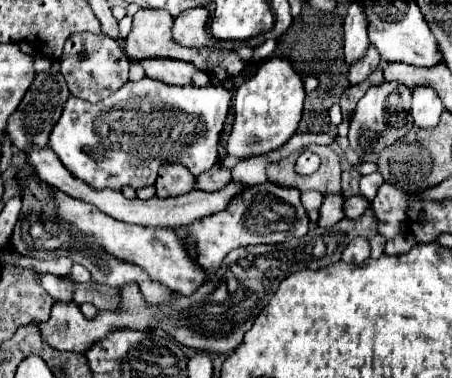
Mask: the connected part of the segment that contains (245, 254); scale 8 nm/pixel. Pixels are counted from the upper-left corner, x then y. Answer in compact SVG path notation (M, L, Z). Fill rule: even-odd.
M367 207L367 211L359 217L359 219L341 219L335 227L331 229L319 229L319 227L311 227L311 231L301 237L301 239L293 239L293 241L285 241L285 243L277 243L277 245L253 245L253 247L239 247L235 251L231 251L225 261L223 261L223 267L207 281L203 283L191 297L187 295L181 295L181 293L175 293L171 297L171 301L165 301L165 303L159 303L159 305L151 305L145 301L141 289L137 283L127 283L119 289L119 307L117 309L109 309L109 311L97 311L95 319L87 319L81 311L79 311L79 305L75 303L63 303L63 301L55 301L53 307L51 307L51 315L45 323L39 323L39 329L41 329L41 335L43 339L59 349L59 351L73 351L73 353L85 353L91 345L95 345L95 341L103 341L109 333L117 331L117 329L133 329L133 331L153 331L153 329L163 329L171 339L175 339L179 345L183 347L191 347L195 351L201 351L201 353L217 353L217 355L223 355L223 353L233 353L241 343L243 343L243 335L245 331L251 329L255 317L263 311L263 307L271 301L275 289L279 287L279 283L289 277L291 273L295 271L301 271L301 269L323 269L323 267L329 267L337 261L341 261L341 253L343 249L349 245L349 241L353 237L367 237L371 239L379 229L379 219L375 217L375 211L371 207Z

